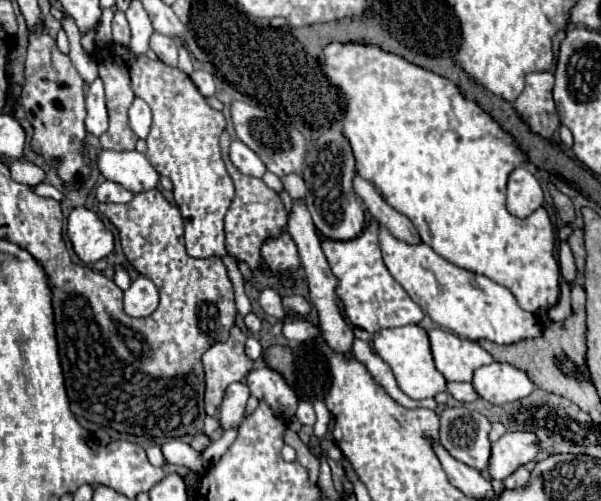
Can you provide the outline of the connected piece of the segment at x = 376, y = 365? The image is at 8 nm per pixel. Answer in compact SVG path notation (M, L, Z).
M356 339L356 341L354 341L354 357L370 371L372 379L374 379L376 383L380 383L380 385L384 387L384 391L386 391L396 403L400 403L402 407L406 407L406 409L416 409L416 407L436 409L436 401L434 401L434 399L414 401L414 399L410 399L408 395L404 395L404 393L400 391L400 387L396 385L396 379L394 379L394 375L392 375L390 365L384 363L384 361L370 349L368 343Z

